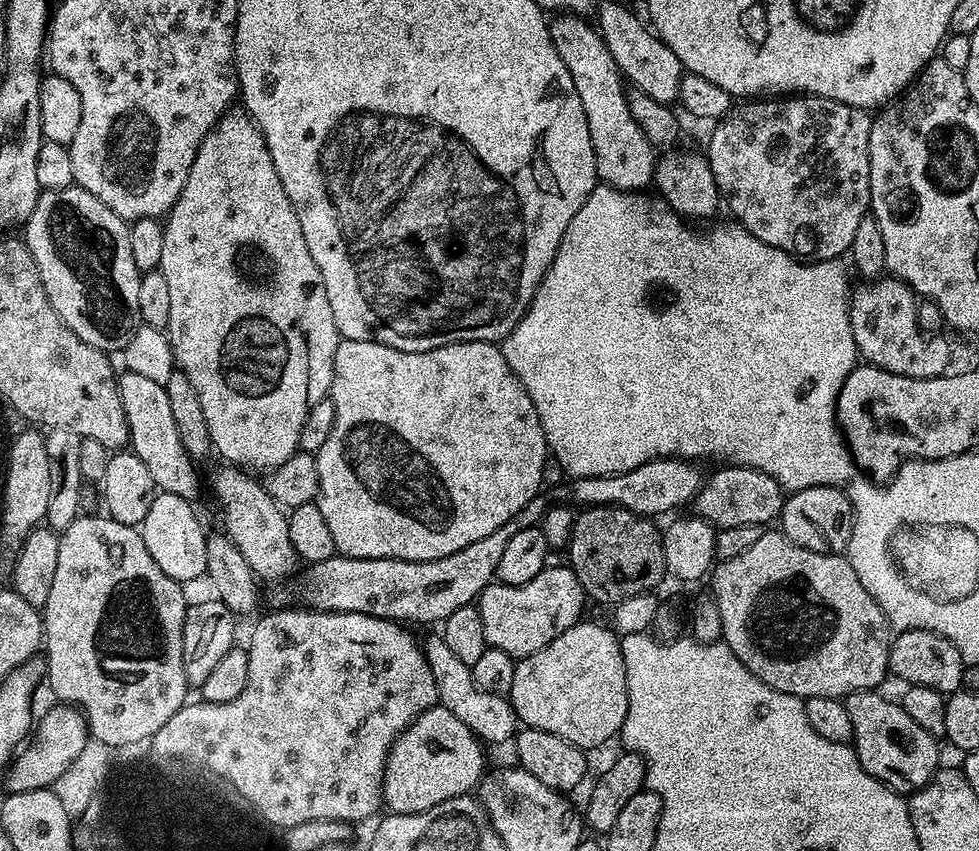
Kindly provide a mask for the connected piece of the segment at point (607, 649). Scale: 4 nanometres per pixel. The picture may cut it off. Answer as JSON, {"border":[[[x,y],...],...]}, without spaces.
{"border":[[[581,619],[579,624],[570,626],[570,630],[562,630],[562,634],[542,646],[542,650],[519,657],[510,693],[512,708],[521,725],[546,730],[546,734],[558,734],[558,738],[585,750],[596,748],[607,740],[615,741],[626,722],[628,709],[626,662],[620,649],[621,637],[607,623],[595,624],[588,619]]]}

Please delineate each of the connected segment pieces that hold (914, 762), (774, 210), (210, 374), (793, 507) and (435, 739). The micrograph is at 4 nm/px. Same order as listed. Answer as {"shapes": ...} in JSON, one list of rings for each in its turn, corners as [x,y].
{"shapes":[[[[876,690],[852,692],[843,697],[852,723],[853,748],[859,764],[888,788],[901,794],[911,794],[929,784],[941,767],[937,737],[926,734],[910,714],[895,699],[887,700]]],[[[792,94],[787,98],[756,98],[751,102],[740,102],[719,120],[715,121],[712,137],[708,140],[706,157],[714,182],[718,186],[723,203],[733,212],[740,227],[754,238],[766,242],[783,252],[789,252],[797,260],[815,262],[817,260],[840,260],[851,249],[854,233],[858,231],[858,222],[869,215],[872,199],[870,198],[870,130],[873,117],[865,109],[855,108],[830,98]]],[[[225,112],[224,117],[206,134],[204,141],[198,146],[198,154],[194,154],[186,186],[182,186],[182,194],[178,194],[163,225],[166,243],[162,246],[159,270],[165,275],[167,289],[170,290],[170,316],[166,335],[172,347],[172,356],[179,371],[190,378],[190,386],[198,390],[198,402],[202,402],[202,414],[206,414],[206,427],[210,429],[215,455],[220,455],[224,459],[221,461],[241,470],[267,474],[273,468],[285,464],[298,451],[306,414],[310,414],[310,410],[314,410],[314,406],[331,393],[334,354],[342,337],[334,322],[334,314],[330,314],[330,298],[326,298],[322,274],[318,266],[314,266],[314,258],[310,258],[310,246],[306,246],[306,237],[302,234],[302,225],[298,223],[298,214],[290,198],[286,198],[286,190],[282,190],[282,178],[278,178],[278,170],[274,170],[274,158],[270,158],[266,138],[247,112]]],[[[814,486],[791,493],[785,499],[778,517],[779,531],[790,542],[806,550],[822,554],[840,554],[847,549],[852,533],[852,503],[848,501],[845,489],[830,486]]],[[[428,708],[392,744],[384,763],[382,804],[389,813],[430,810],[455,796],[469,795],[486,775],[485,745],[450,710]]]]}

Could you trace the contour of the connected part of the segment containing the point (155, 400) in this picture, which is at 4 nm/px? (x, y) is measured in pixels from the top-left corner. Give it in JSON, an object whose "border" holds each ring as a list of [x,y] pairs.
{"border":[[[127,370],[119,373],[118,383],[122,410],[128,423],[131,452],[142,458],[159,491],[178,494],[182,498],[195,501],[200,492],[200,476],[196,473],[197,465],[182,446],[178,426],[174,426],[174,414],[170,410],[170,398],[166,398],[164,385]]]}

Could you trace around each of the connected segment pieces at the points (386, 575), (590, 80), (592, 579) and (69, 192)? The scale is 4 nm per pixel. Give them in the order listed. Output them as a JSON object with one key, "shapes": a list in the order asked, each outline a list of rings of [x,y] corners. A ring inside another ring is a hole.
{"shapes":[[[[543,499],[531,500],[526,507],[518,510],[494,534],[486,534],[474,546],[466,546],[466,550],[458,550],[458,554],[450,554],[437,560],[395,560],[394,558],[350,558],[339,554],[326,558],[322,562],[311,565],[307,569],[304,581],[300,584],[300,592],[304,595],[303,603],[317,612],[353,612],[366,614],[379,620],[394,620],[412,624],[432,624],[443,622],[454,610],[473,603],[480,591],[496,580],[498,562],[502,558],[502,550],[506,550],[506,542],[518,534],[518,530],[534,528],[543,520],[546,504]]],[[[557,15],[550,27],[554,50],[558,50],[558,58],[566,62],[574,90],[578,90],[578,98],[582,98],[582,110],[586,110],[586,126],[590,126],[597,177],[607,187],[639,193],[647,184],[649,187],[653,183],[658,152],[630,114],[626,82],[610,50],[606,50],[606,42],[601,38],[595,23],[582,16]]],[[[588,506],[584,512],[575,517],[572,521],[572,533],[568,539],[566,549],[567,567],[582,582],[585,597],[589,601],[597,600],[600,604],[615,606],[624,599],[633,598],[634,595],[651,593],[656,590],[663,580],[666,580],[668,567],[664,557],[664,538],[661,529],[655,528],[653,521],[647,516],[639,516],[625,508],[609,506],[607,508],[597,508]]],[[[73,186],[61,192],[41,191],[24,230],[22,236],[38,266],[46,298],[50,298],[50,306],[54,306],[62,322],[66,322],[66,326],[70,326],[70,330],[74,330],[74,334],[78,334],[82,342],[101,352],[115,354],[124,349],[141,323],[138,288],[142,275],[134,266],[134,258],[130,255],[126,221],[114,214],[110,206],[94,198],[94,194],[82,187]]]]}

